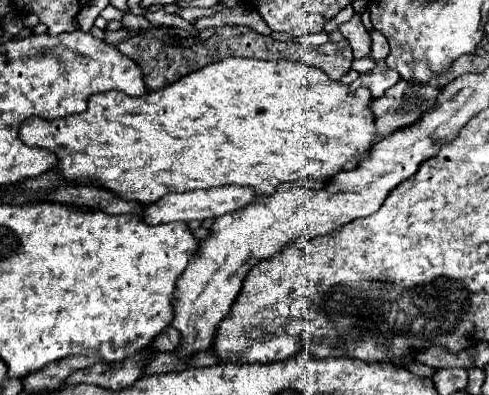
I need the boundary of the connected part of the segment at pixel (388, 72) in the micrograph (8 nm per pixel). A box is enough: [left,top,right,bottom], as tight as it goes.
[349,67,401,97]

